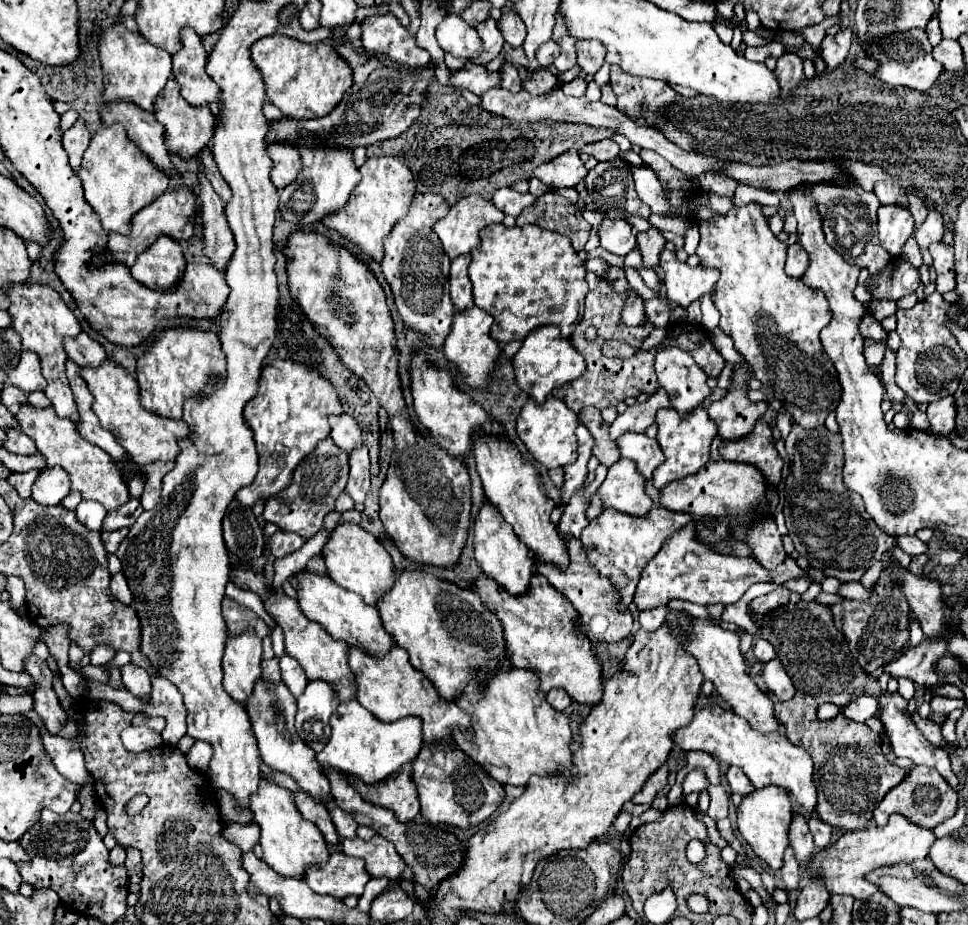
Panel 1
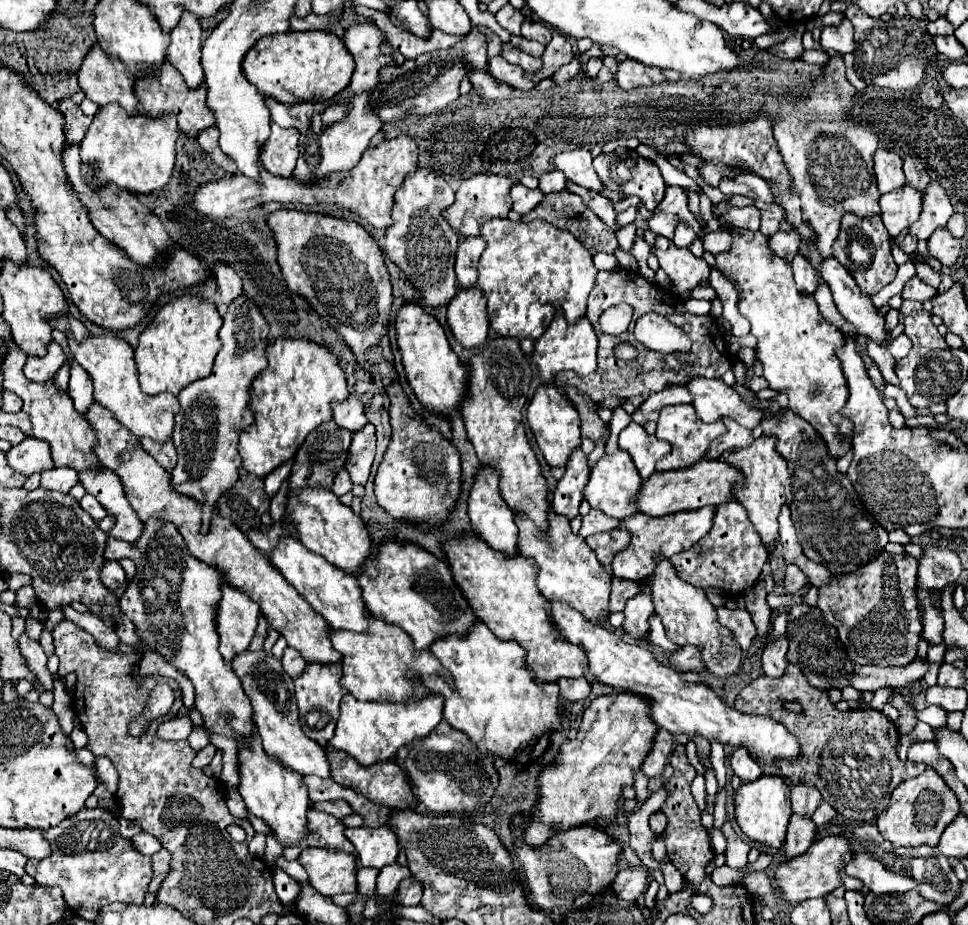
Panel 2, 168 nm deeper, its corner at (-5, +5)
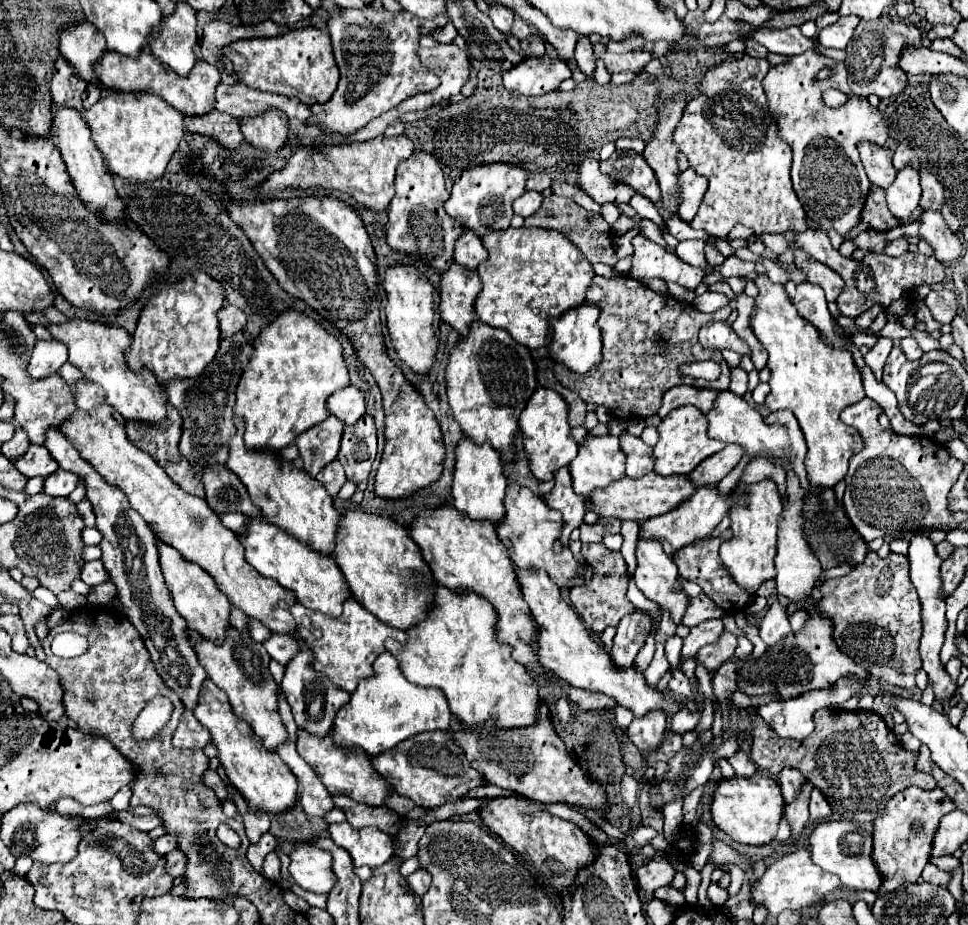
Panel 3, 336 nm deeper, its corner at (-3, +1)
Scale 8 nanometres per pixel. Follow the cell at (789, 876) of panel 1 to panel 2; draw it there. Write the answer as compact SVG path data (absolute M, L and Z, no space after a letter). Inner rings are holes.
M793 813L791 821L789 821L789 829L787 829L787 857L797 857L799 853L803 853L803 849L809 849L809 845L813 843L815 837L815 823L811 821L811 817L803 817Z

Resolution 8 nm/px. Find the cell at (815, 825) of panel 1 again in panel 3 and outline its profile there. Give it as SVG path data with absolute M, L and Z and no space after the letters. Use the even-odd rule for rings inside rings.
M813 789L811 791L811 801L809 801L809 811L811 811L811 821L813 823L819 823L819 821L825 821L831 817L831 807L829 803L825 801L825 797L821 797L821 791L819 789Z

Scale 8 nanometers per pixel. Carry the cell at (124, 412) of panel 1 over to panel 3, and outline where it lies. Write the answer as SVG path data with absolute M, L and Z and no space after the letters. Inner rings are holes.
M73 319L63 325L51 325L51 335L65 343L69 349L69 363L75 365L87 381L93 381L105 389L105 399L111 407L115 407L125 421L141 421L141 423L161 423L167 417L167 391L145 373L145 377L133 377L129 367L125 365L125 351L131 345L131 337L125 329L113 325L101 325L91 321Z

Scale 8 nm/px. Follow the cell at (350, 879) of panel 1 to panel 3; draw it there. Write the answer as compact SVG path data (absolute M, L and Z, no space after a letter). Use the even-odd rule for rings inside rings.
M299 843L289 857L289 873L303 889L327 895L337 885L337 877L331 869L333 857L327 851L317 849L309 843Z

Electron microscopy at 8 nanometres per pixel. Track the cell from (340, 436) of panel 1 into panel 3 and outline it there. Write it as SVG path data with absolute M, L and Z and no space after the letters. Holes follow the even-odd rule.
M347 387L329 397L327 407L345 425L355 425L365 413L365 399L357 387Z

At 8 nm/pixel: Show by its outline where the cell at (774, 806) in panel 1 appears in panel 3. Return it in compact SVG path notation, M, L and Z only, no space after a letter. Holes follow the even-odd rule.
M755 773L753 777L723 779L715 791L711 813L715 825L733 841L743 845L767 845L777 835L779 821L785 815L785 801L773 777L767 773Z

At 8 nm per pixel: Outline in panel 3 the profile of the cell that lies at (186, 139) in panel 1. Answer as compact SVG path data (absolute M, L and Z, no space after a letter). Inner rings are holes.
M105 53L105 57L101 57L101 65L97 65L97 73L101 73L101 83L107 89L123 91L123 93L147 91L151 95L165 99L171 107L181 111L185 117L201 117L213 111L215 109L215 87L221 81L219 69L215 65L199 61L193 67L193 73L189 77L177 77L173 69L169 69L167 65L161 65L161 61L157 61L157 57L153 57L151 53L145 53L145 57L137 57L137 59L121 57L119 53Z

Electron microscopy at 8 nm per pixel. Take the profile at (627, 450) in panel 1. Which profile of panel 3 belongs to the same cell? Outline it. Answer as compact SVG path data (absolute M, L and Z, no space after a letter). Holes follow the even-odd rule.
M623 433L621 437L621 451L627 455L627 477L643 477L645 473L653 471L655 457L653 447L641 441L641 437L633 437L631 433Z

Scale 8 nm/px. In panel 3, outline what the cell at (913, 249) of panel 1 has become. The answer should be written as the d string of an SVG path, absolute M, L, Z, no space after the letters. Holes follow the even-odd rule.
M897 239L885 247L885 253L891 257L901 257L903 253L907 253L907 249L909 249L909 243L905 239Z

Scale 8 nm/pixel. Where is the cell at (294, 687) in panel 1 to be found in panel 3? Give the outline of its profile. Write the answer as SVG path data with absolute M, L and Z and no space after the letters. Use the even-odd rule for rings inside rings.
M273 633L265 643L267 653L271 655L271 659L279 661L281 665L287 665L299 651L299 643L295 635L277 635Z

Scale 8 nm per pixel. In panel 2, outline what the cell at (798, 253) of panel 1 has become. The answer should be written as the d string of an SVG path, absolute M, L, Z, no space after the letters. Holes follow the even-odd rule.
M795 255L793 263L793 275L795 275L795 283L797 283L797 289L801 293L807 293L807 295L815 295L817 287L819 287L819 281L817 281L817 273L815 269L811 269L811 265L805 261L805 257L801 255Z

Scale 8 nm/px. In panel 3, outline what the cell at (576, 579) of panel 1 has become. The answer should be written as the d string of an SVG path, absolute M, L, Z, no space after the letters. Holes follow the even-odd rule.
M511 483L507 487L507 495L505 495L505 521L501 525L497 525L495 529L497 529L499 539L507 547L509 557L513 559L513 563L517 567L531 569L531 571L543 569L543 571L547 571L551 581L555 581L559 585L561 591L569 591L571 581L575 577L579 577L583 583L591 583L593 565L589 561L575 559L575 555L571 553L569 547L563 547L559 553L555 553L553 545L561 535L561 525L563 525L563 521L561 521L561 513L557 513L557 509L551 509L531 489Z

